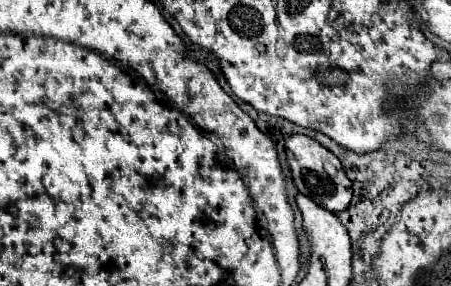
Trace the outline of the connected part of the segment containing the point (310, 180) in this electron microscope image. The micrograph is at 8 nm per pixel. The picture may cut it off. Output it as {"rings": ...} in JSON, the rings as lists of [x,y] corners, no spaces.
{"rings":[[[288,135],[284,139],[284,151],[286,151],[288,167],[292,171],[292,181],[302,195],[310,197],[314,203],[322,205],[324,209],[332,213],[338,213],[350,205],[350,199],[352,199],[350,185],[352,183],[346,177],[338,157],[334,157],[328,149],[324,149],[320,143],[316,143],[314,139],[306,135]]]}

